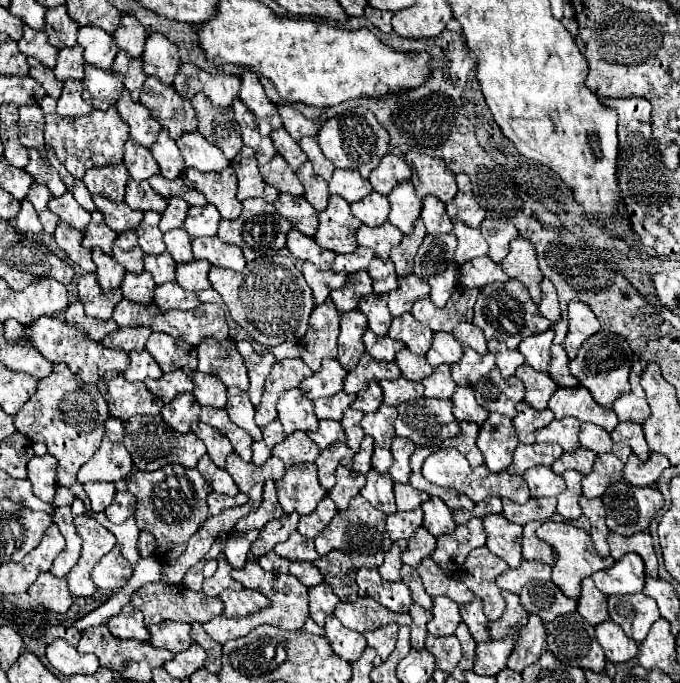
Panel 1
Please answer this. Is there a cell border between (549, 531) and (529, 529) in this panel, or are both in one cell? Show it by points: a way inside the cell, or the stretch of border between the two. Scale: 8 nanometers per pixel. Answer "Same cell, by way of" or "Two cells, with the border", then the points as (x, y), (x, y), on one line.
Two cells, with the border (537, 528), (536, 533), (539, 538)

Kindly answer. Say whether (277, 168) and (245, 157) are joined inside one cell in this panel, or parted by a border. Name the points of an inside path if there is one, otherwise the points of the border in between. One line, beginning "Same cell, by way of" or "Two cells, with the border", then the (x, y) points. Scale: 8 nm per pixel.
Two cells, with the border (260, 165), (260, 173), (263, 177), (263, 180), (269, 186), (274, 186), (274, 189), (277, 189), (280, 193)

